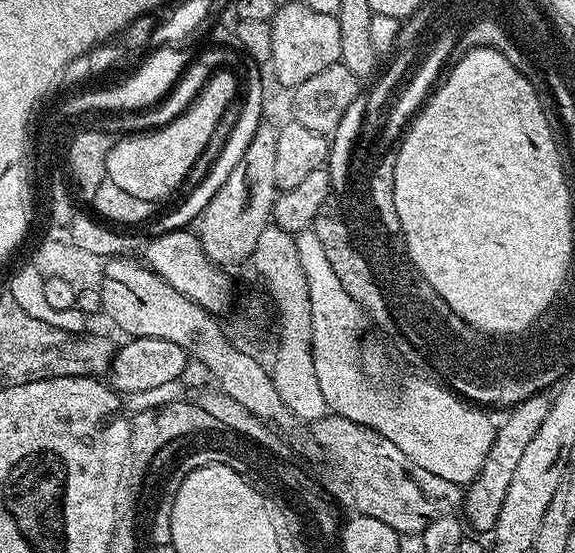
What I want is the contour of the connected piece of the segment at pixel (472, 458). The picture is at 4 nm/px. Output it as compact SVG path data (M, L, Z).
M312 230L305 232L294 233L295 245L297 246L297 255L301 258L301 270L305 270L305 282L309 282L309 306L311 307L311 353L313 354L313 374L317 374L317 386L321 386L321 395L325 398L328 409L334 415L344 416L349 418L353 422L357 422L361 426L366 428L372 428L381 433L385 438L389 438L389 442L393 442L393 446L397 446L397 450L402 450L404 454L409 454L409 458L413 458L413 462L417 462L417 466L421 466L424 470L430 470L433 474L438 474L440 478L446 478L449 482L458 484L460 486L466 486L471 481L476 480L479 476L481 466L487 460L489 450L493 446L494 440L491 439L491 425L495 423L495 420L490 424L487 424L487 416L479 416L478 412L467 412L466 399L460 398L458 395L454 400L451 397L456 394L450 388L444 388L443 391L439 392L441 386L435 388L427 388L427 384L406 384L397 389L397 396L399 400L394 400L392 389L384 388L378 383L371 384L372 377L361 366L357 366L357 355L356 355L356 342L354 333L357 331L358 318L363 315L363 311L360 306L353 302L346 293L343 292L342 288L339 288L339 281L335 279L333 275L333 268L329 264L328 256L326 256L324 247L321 246L320 238L317 238L317 234Z

